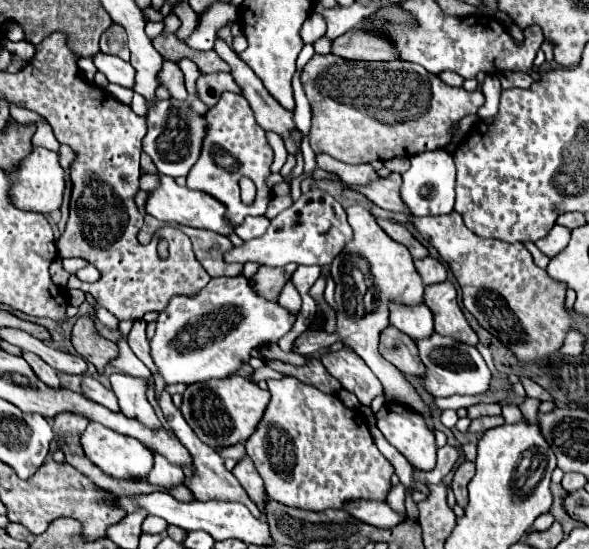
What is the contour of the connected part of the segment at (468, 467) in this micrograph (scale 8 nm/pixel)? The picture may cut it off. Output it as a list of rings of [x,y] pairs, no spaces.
[[[463,461],[455,475],[453,475],[453,493],[455,493],[455,499],[457,499],[457,505],[465,507],[467,505],[467,483],[471,481],[471,477],[475,475],[475,465],[471,461]]]

